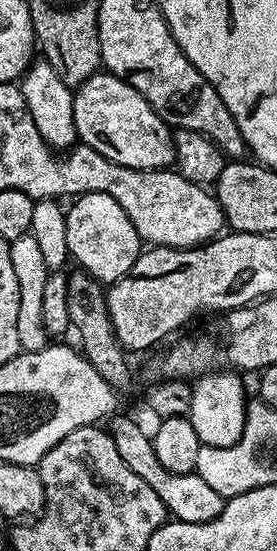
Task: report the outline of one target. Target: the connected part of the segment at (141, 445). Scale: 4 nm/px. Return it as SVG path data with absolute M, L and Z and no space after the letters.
M114 414L109 423L109 432L116 443L123 463L139 475L141 479L163 500L166 512L174 519L187 523L210 522L222 513L226 500L217 491L212 490L203 478L195 471L192 473L168 472L156 458L153 440L150 434L141 429L140 425L125 415Z

